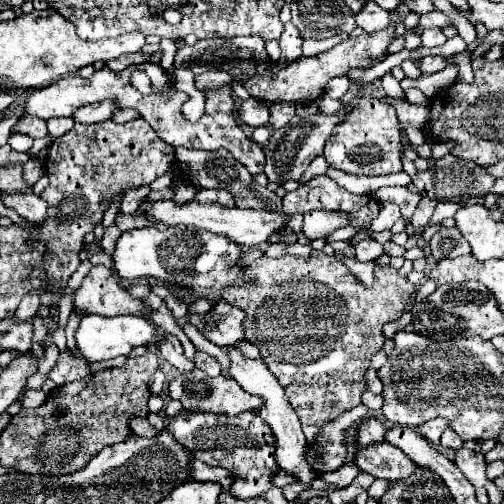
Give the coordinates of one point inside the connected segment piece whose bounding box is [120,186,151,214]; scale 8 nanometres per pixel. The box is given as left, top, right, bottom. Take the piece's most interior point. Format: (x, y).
(130, 202)

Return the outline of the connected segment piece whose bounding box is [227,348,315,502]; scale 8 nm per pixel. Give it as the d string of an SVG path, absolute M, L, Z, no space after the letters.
M227 348L227 350L229 350L229 354L231 354L231 376L243 386L243 390L247 390L249 394L261 396L261 398L265 400L265 404L263 404L263 408L259 410L259 414L261 414L261 418L271 426L271 430L273 430L273 434L275 434L275 438L277 438L277 452L275 452L275 456L277 456L279 468L299 478L299 484L291 484L291 486L285 486L285 488L283 488L285 499L289 502L293 502L293 500L297 498L297 494L303 492L303 490L307 490L307 488L309 488L309 482L315 478L313 468L309 466L309 462L307 462L307 458L305 458L305 444L307 444L307 440L305 440L305 436L303 436L301 422L299 422L297 414L293 412L291 404L287 402L287 396L285 396L281 384L279 384L277 378L269 372L269 368L267 368L265 362L261 362L261 360L249 360L249 358L245 358L245 356L243 356L239 350L235 350L235 348Z

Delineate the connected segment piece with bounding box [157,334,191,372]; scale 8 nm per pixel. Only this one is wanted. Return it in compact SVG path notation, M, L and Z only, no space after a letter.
M171 334L163 336L163 338L157 342L157 348L159 348L161 356L163 356L167 362L171 362L177 370L189 372L189 368L191 368L191 366L189 366L189 360L185 358L183 346L181 346L181 342L179 342L175 336L171 336Z

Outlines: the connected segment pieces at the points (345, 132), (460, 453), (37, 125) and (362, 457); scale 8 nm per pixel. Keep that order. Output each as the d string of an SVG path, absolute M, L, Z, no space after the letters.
M361 96L347 112L341 126L329 136L323 156L329 166L357 176L383 176L402 170L400 129L395 108L373 96Z
M459 448L455 450L455 466L471 480L471 484L475 488L481 488L483 482L487 480L485 478L485 460L483 460L483 454L481 452L475 452L475 450L467 450L467 448Z
M21 116L19 122L13 126L11 134L27 134L31 138L45 138L47 136L47 122L37 120L35 116Z
M375 442L367 448L359 448L355 452L355 464L373 478L391 482L405 480L415 470L415 464L399 448L393 448L387 442Z

